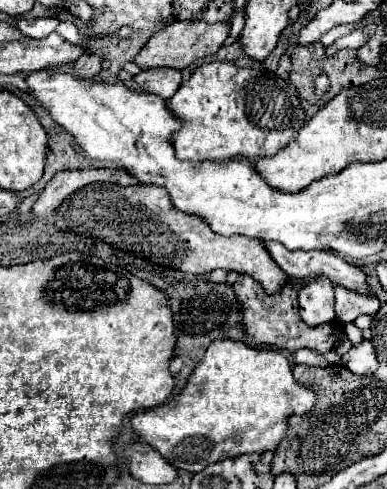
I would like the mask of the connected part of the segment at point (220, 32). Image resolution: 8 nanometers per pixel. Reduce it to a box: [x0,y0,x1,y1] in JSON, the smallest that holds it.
[133,21,229,71]

